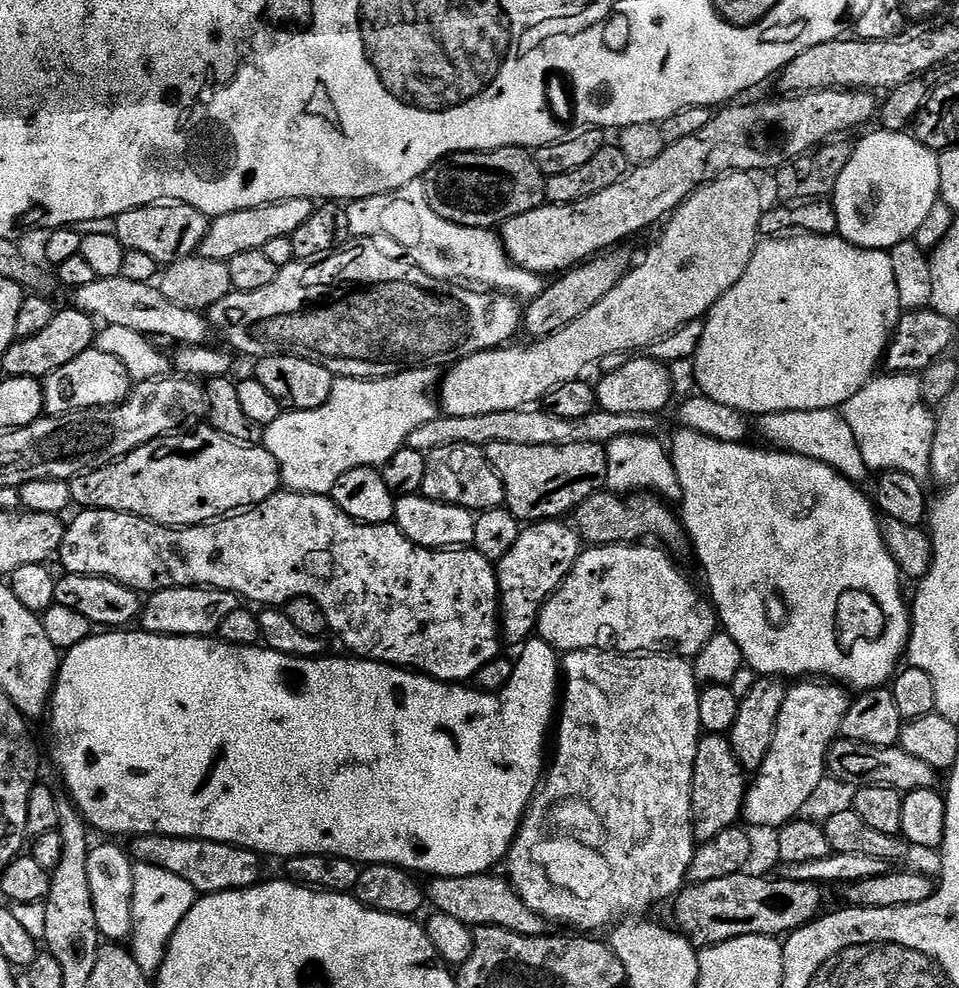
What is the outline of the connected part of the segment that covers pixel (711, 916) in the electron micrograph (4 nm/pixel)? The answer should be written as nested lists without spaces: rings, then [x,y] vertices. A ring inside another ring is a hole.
[[[742,871],[730,874],[730,878],[688,884],[681,888],[674,897],[677,924],[675,927],[687,936],[693,945],[709,948],[711,944],[721,944],[743,936],[780,938],[811,924],[825,911],[825,889],[819,884],[748,875],[747,871]]]

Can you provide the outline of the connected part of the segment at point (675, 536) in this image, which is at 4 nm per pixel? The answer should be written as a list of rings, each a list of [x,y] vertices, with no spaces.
[[[601,490],[577,506],[574,513],[574,527],[592,546],[634,544],[653,540],[673,553],[689,551],[690,537],[685,531],[681,517],[677,513],[675,516],[672,508],[673,505],[669,501],[643,490],[635,494],[617,494]]]

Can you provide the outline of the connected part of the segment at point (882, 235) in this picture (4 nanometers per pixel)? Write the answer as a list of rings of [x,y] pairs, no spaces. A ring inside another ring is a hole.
[[[876,130],[852,149],[850,162],[846,162],[846,170],[842,170],[842,178],[838,178],[834,193],[834,203],[838,214],[838,235],[859,248],[882,248],[896,250],[903,240],[911,241],[916,235],[918,226],[934,210],[940,200],[940,157],[922,142],[902,132],[885,132]]]

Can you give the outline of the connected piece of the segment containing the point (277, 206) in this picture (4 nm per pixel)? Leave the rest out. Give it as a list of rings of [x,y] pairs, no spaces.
[[[290,198],[273,204],[263,204],[257,208],[234,210],[230,214],[222,214],[209,223],[205,237],[200,243],[198,255],[202,258],[214,258],[227,262],[237,254],[246,254],[246,250],[260,250],[273,238],[292,236],[294,230],[298,230],[298,226],[302,226],[302,222],[310,218],[313,207],[313,201],[306,198]]]

